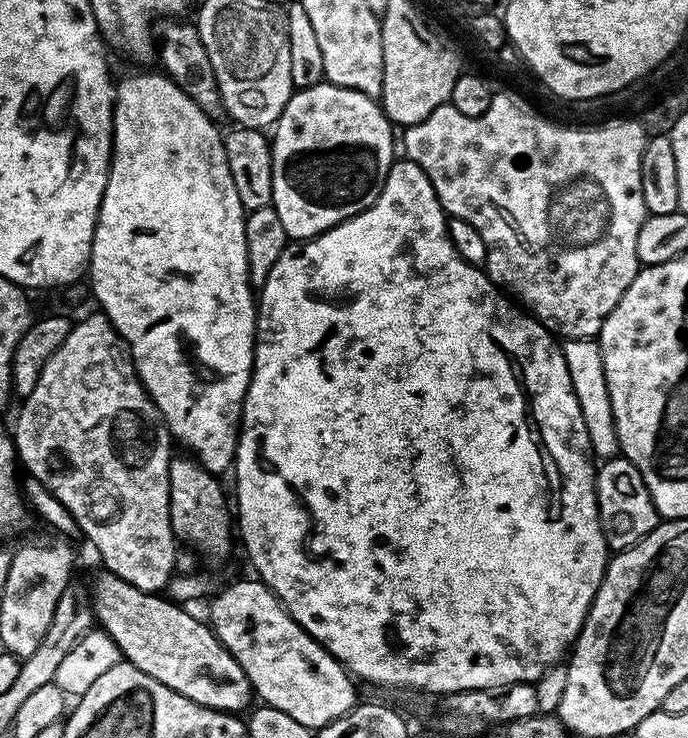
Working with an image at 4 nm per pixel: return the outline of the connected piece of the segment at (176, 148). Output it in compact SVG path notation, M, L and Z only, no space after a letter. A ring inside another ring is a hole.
M159 74L160 76L132 76L129 80L124 80L115 85L116 102L112 109L112 165L108 171L108 185L104 191L104 197L100 203L100 213L96 219L96 229L94 230L94 242L92 243L92 259L88 262L86 269L87 275L92 275L92 292L96 295L96 300L100 303L99 311L108 317L109 322L114 326L114 330L120 335L121 340L128 345L132 364L136 368L136 377L142 382L142 386L148 391L148 397L156 403L156 408L164 421L164 426L168 430L168 435L173 441L176 440L180 444L185 444L187 451L191 453L195 459L199 460L200 465L207 472L213 474L221 474L233 467L236 458L236 444L240 440L240 418L244 414L244 399L246 398L246 390L248 383L252 380L252 351L256 349L256 314L258 311L258 300L254 295L254 289L248 282L248 259L246 258L246 226L244 218L246 210L242 206L242 202L238 198L238 190L234 190L234 178L230 178L230 166L226 162L226 150L224 149L224 136L222 132L216 129L217 121L213 117L207 116L205 112L198 106L194 106L194 102L190 102L190 98L186 98L186 94L182 94L182 90L176 85L173 80L168 79L167 75Z

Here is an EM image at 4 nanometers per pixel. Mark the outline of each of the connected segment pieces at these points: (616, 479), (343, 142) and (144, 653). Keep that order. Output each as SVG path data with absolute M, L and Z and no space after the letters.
M620 454L605 459L597 467L596 505L604 537L609 549L612 550L628 548L631 544L636 544L643 536L654 531L662 520L656 513L656 507L650 498L650 490L642 474Z
M321 82L293 91L274 125L270 143L274 166L271 207L286 229L289 241L303 242L321 236L326 230L364 212L378 198L392 169L393 125L373 97L342 86Z
M113 572L101 573L90 593L92 614L95 623L114 638L127 663L138 666L142 674L150 674L150 678L170 686L170 690L207 708L240 714L244 707L249 707L248 699L254 696L252 685L242 666L238 666L207 623L199 624L187 612L187 607L163 595L138 590Z

